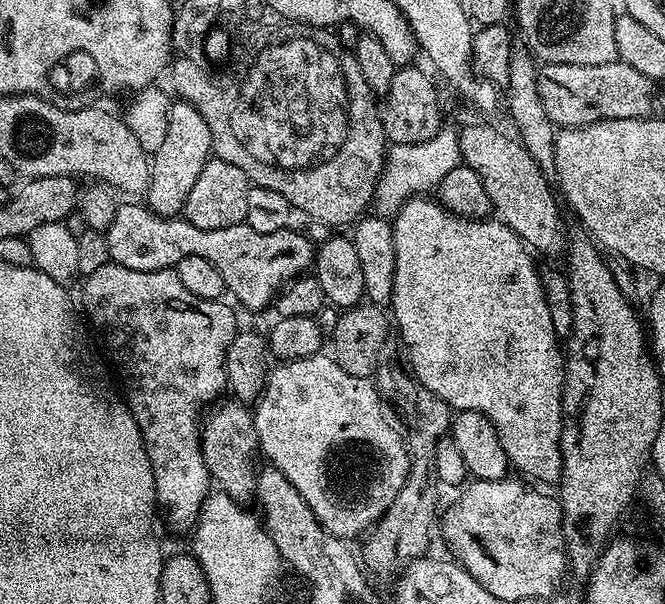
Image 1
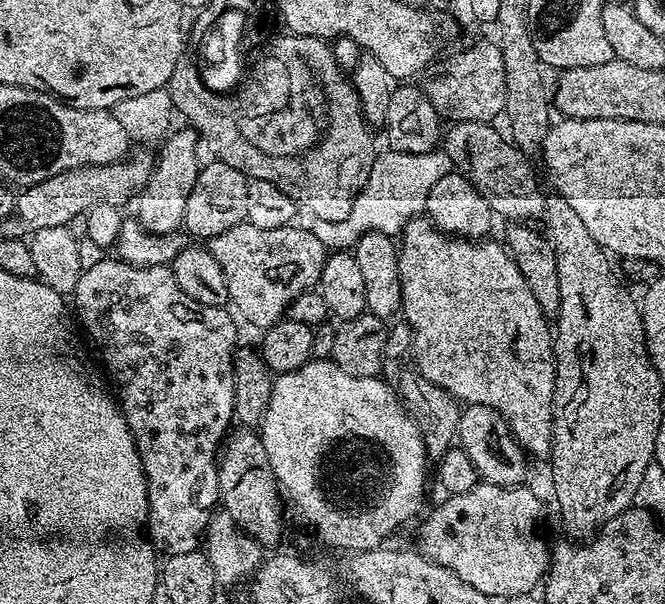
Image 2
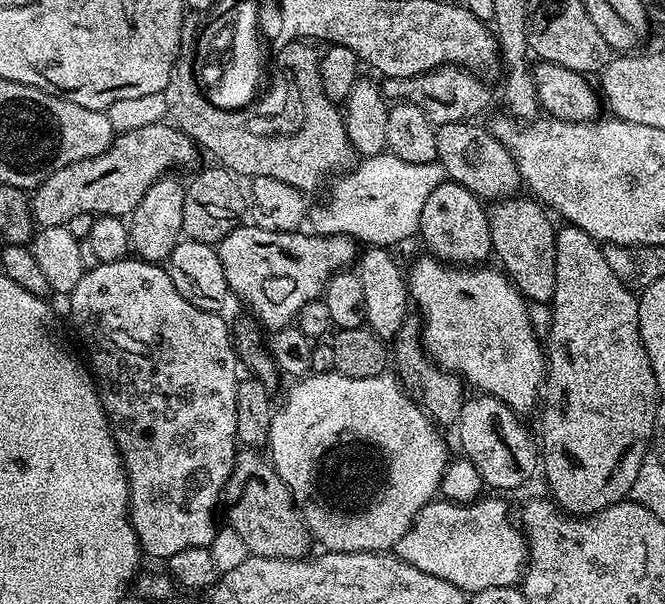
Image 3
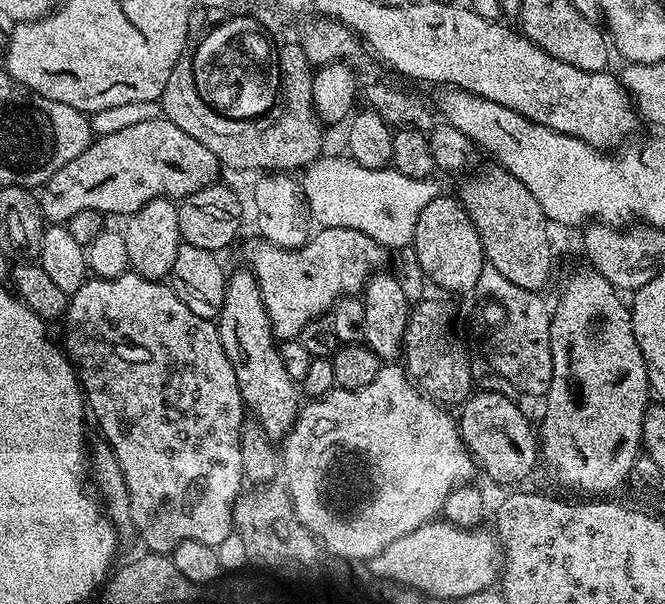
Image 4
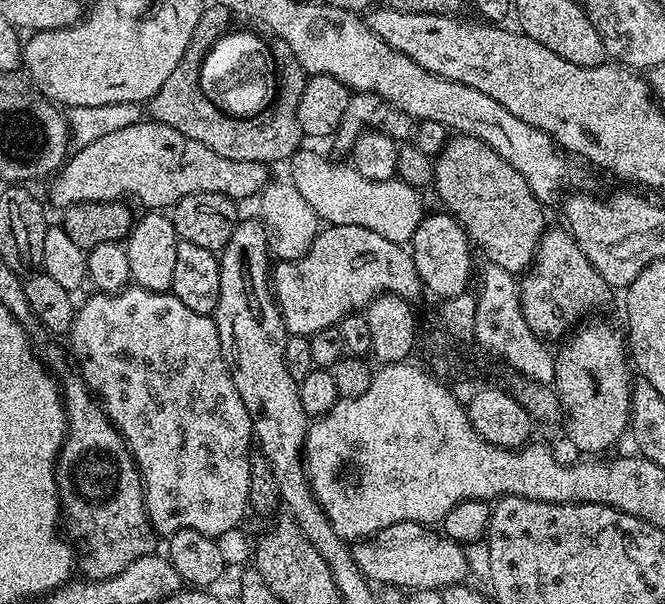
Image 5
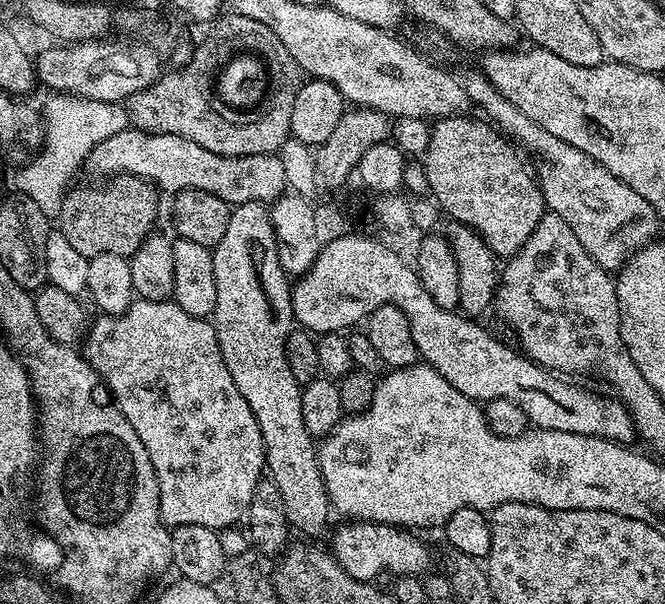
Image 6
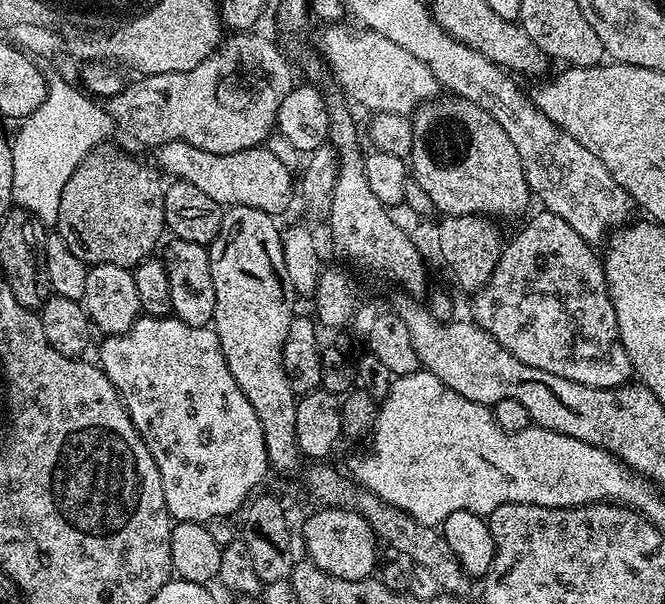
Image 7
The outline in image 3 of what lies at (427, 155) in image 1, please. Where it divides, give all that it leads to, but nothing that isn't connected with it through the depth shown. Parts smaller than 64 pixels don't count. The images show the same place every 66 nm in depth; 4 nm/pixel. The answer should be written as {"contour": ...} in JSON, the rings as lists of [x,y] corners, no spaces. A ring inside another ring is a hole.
{"contour":[[[387,150],[377,156],[365,156],[359,163],[353,172],[337,175],[331,181],[332,193],[328,201],[321,208],[311,209],[311,231],[318,236],[351,236],[361,245],[377,248],[388,248],[410,239],[412,235],[415,237],[420,231],[423,203],[434,188],[446,180],[444,167],[439,162],[402,162],[402,158]]]}

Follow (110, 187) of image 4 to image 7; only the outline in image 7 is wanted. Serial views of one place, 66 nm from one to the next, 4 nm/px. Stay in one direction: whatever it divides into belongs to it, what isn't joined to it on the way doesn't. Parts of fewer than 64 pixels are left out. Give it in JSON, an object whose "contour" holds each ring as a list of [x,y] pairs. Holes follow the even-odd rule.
{"contour":[[[175,140],[159,145],[155,152],[155,163],[161,173],[169,172],[169,177],[190,182],[190,186],[198,186],[198,190],[203,190],[222,206],[254,206],[254,210],[279,214],[287,210],[292,196],[294,200],[293,169],[274,158],[267,146],[238,150],[234,154],[210,154],[198,150],[198,146]]]}

